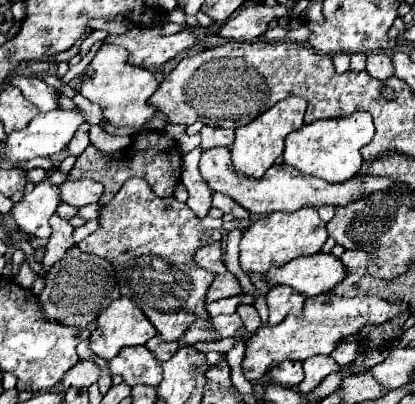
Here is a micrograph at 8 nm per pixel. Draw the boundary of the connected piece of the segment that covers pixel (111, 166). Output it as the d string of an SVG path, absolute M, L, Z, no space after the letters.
M139 131L135 135L131 135L131 145L127 149L121 151L121 157L109 159L105 151L99 151L95 145L89 145L75 161L73 169L69 171L69 179L93 179L103 183L105 191L101 195L101 199L97 201L97 205L107 205L107 201L111 201L111 197L121 189L121 185L131 179L131 177L143 177L151 189L155 191L157 197L173 197L175 187L181 181L181 151L177 147L177 141L161 131Z

